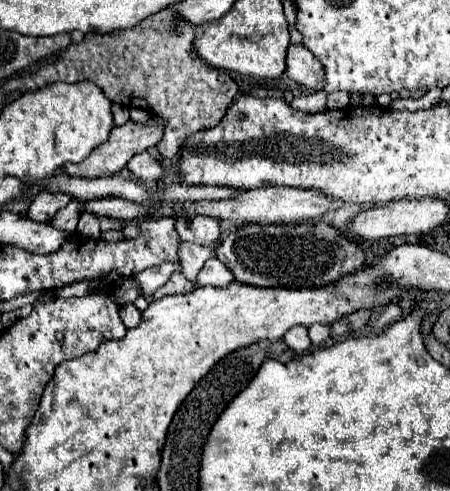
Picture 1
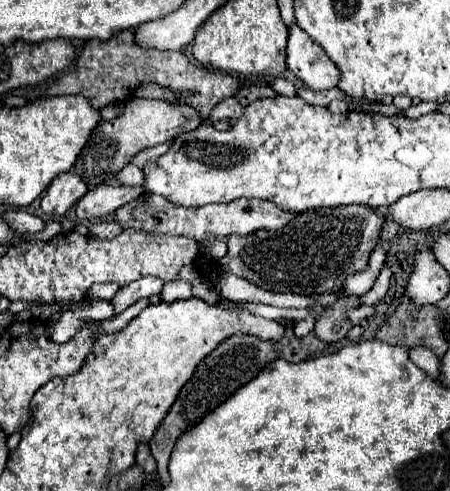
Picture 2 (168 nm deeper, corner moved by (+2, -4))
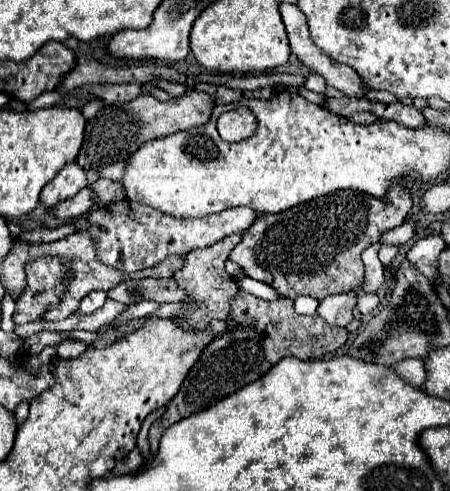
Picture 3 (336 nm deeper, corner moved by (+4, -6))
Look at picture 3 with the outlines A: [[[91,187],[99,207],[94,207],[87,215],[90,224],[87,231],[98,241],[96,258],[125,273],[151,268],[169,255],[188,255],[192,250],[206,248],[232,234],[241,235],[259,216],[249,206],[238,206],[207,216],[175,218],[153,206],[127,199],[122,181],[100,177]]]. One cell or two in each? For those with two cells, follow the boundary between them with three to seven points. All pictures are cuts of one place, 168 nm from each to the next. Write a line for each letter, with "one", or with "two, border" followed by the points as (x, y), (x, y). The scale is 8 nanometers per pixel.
A: two, border (126, 199), (112, 201), (99, 207)

